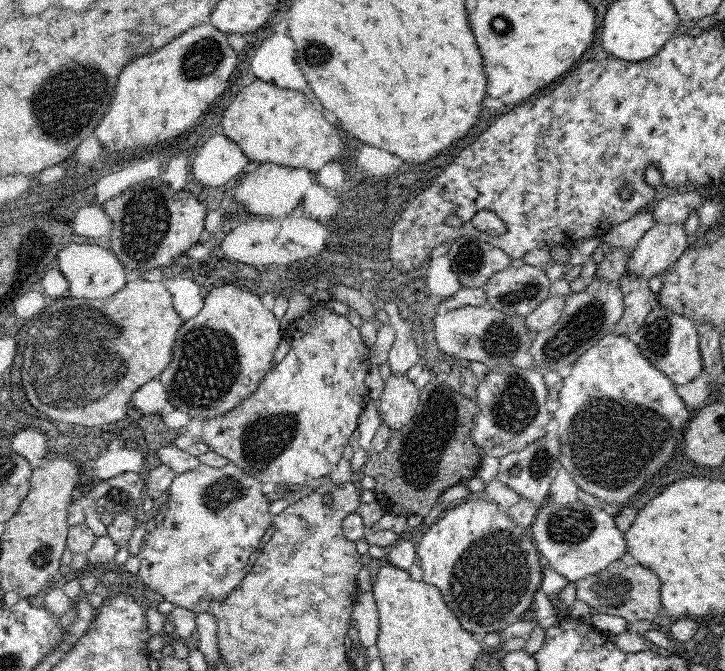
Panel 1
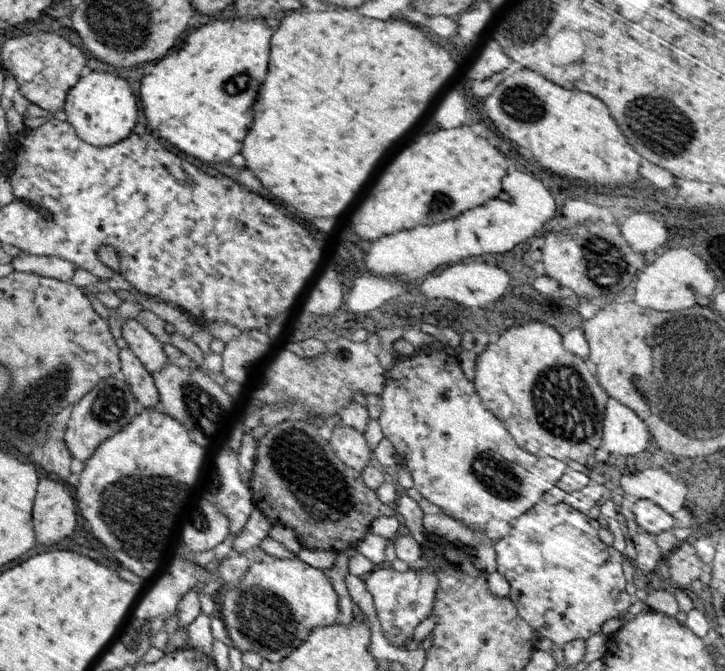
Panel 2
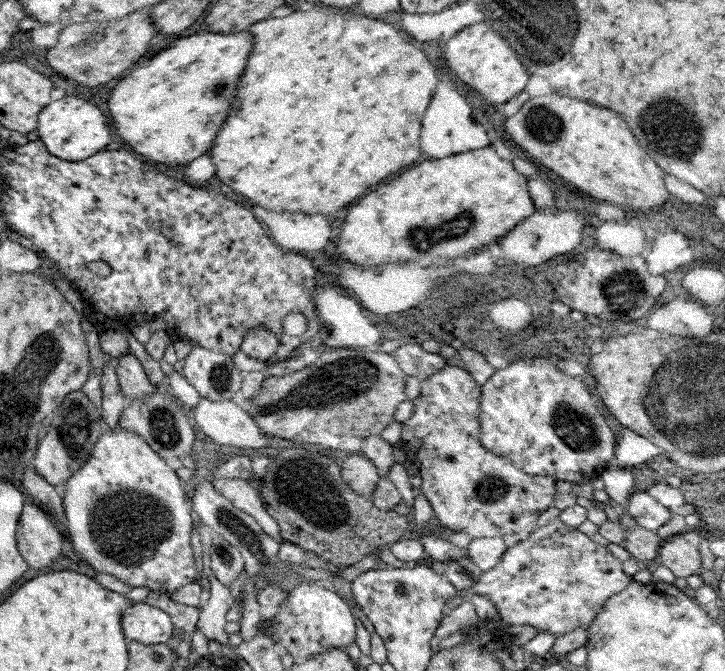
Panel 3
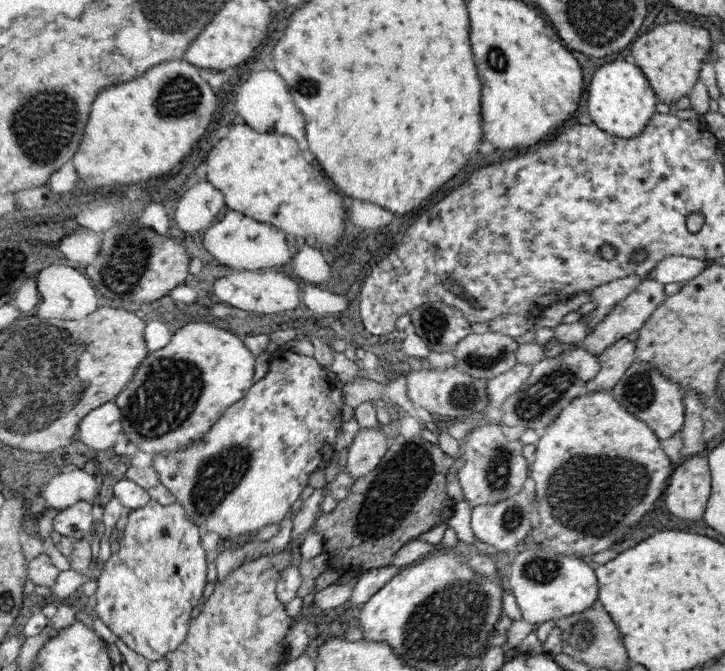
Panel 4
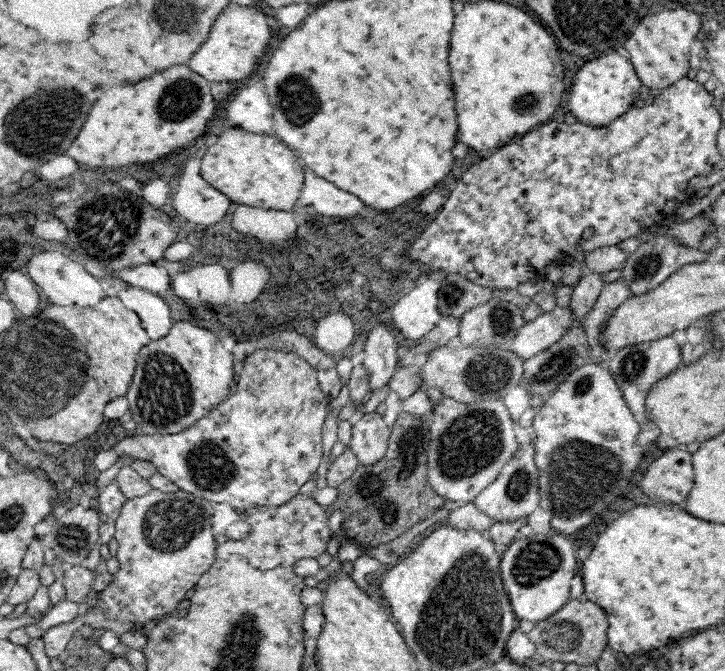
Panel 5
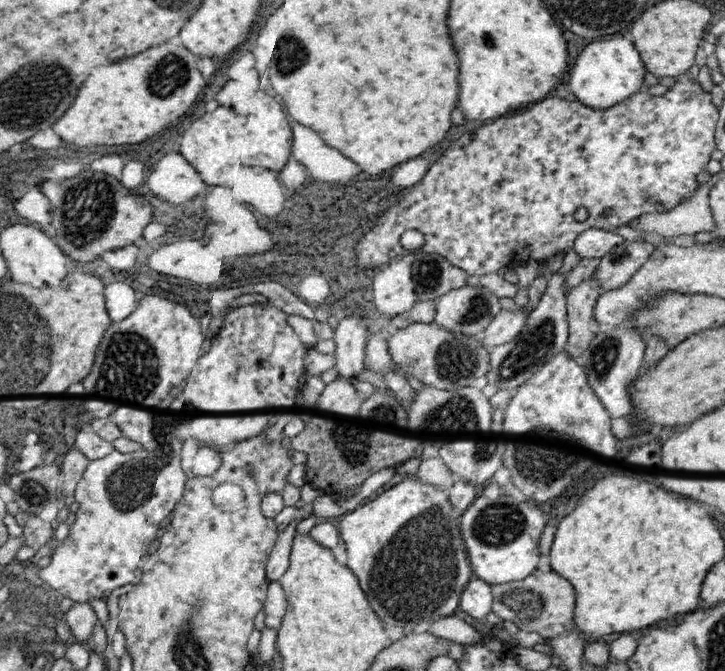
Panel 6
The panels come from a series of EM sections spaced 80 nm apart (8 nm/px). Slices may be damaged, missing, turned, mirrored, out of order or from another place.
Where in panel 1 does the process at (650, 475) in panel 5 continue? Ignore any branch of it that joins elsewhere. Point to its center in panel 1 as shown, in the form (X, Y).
(707, 438)

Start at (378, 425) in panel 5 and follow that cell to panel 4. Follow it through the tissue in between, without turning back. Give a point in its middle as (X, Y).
(368, 451)

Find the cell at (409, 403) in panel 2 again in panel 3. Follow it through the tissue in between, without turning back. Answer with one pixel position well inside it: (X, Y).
(471, 490)

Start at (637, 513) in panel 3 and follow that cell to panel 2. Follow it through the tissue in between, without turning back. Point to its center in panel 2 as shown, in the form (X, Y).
(649, 518)

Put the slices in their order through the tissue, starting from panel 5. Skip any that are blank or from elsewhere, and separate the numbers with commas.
5, 6, 1, 4, 2, 3

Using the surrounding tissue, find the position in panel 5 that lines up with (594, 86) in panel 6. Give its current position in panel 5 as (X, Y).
(597, 108)

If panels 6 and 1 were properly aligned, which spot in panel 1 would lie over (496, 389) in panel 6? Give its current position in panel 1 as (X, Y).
(550, 359)

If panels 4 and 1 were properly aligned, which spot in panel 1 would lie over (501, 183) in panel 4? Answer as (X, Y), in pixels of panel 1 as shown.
(528, 131)

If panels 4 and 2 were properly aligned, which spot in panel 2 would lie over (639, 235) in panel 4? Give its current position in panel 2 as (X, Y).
(107, 232)

